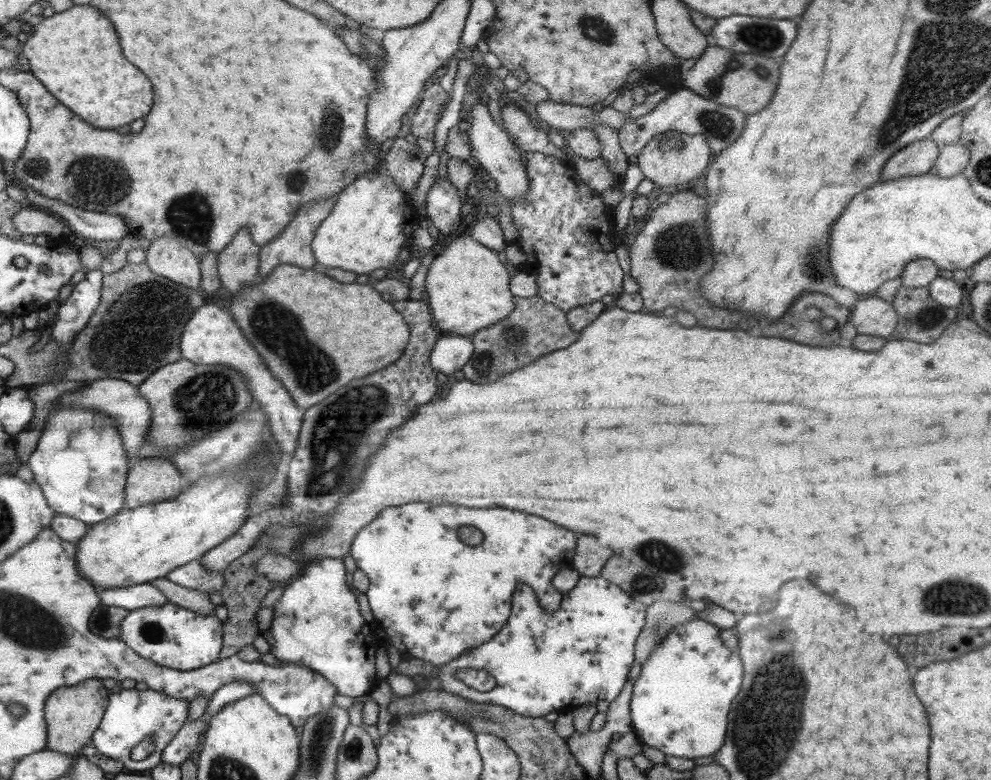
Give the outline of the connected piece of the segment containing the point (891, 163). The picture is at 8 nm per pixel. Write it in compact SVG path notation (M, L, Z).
M931 138L907 144L886 161L881 170L882 180L929 173L935 167L939 149Z

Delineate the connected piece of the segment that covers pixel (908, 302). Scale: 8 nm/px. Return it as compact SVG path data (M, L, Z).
M900 286L898 294L892 302L897 312L897 326L893 333L897 340L914 340L914 342L934 342L942 336L946 326L950 326L956 320L954 308L944 308L938 305L929 294L928 287L904 287Z

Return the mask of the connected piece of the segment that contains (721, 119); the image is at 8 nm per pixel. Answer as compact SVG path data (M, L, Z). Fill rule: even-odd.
M682 86L676 90L673 89L648 114L635 119L627 119L625 125L619 130L619 143L622 152L629 157L637 155L653 136L666 131L678 131L703 136L714 155L722 152L740 138L746 121L747 115L741 110L712 102Z

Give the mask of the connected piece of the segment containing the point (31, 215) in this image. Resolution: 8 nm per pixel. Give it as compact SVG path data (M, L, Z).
M26 205L13 216L13 223L18 232L32 236L46 234L49 239L62 239L72 234L68 225L44 211Z

